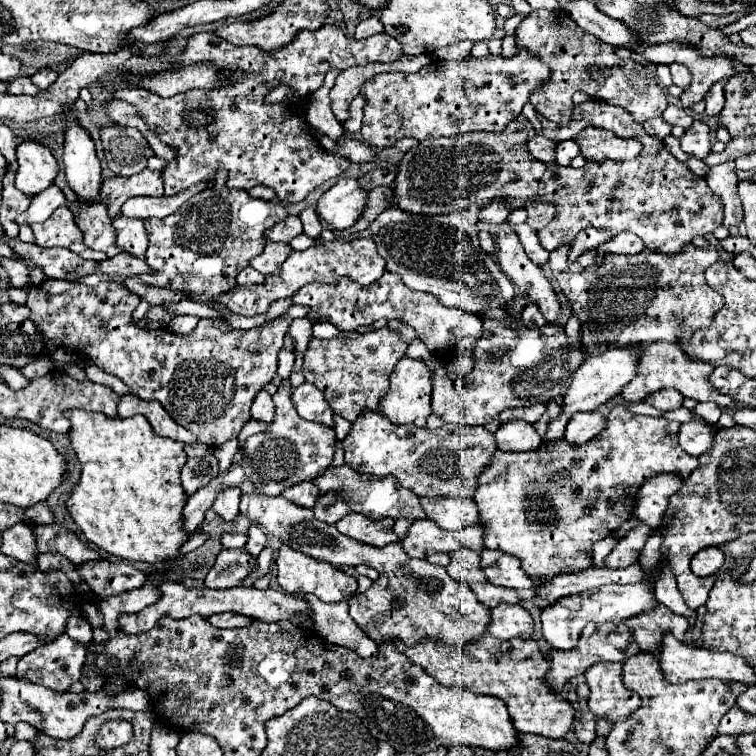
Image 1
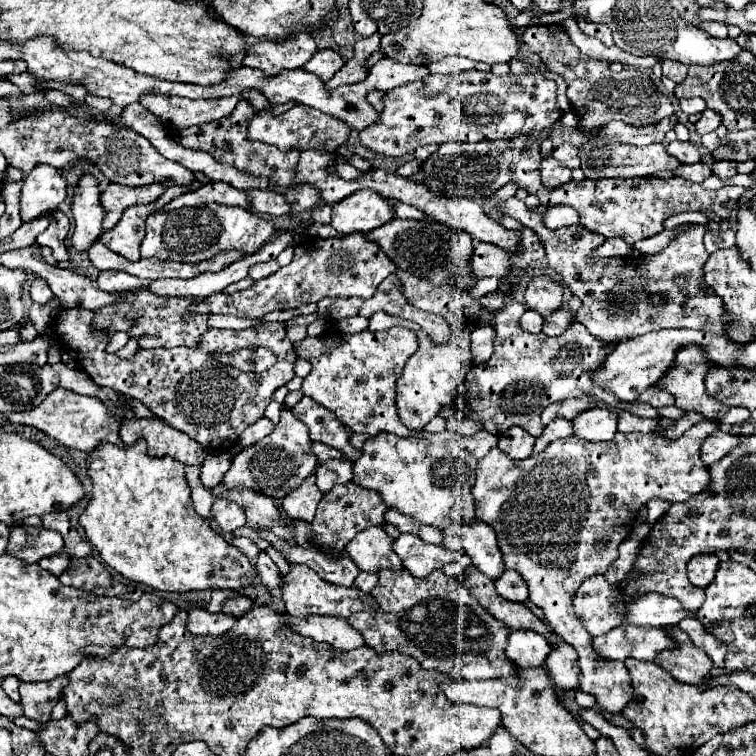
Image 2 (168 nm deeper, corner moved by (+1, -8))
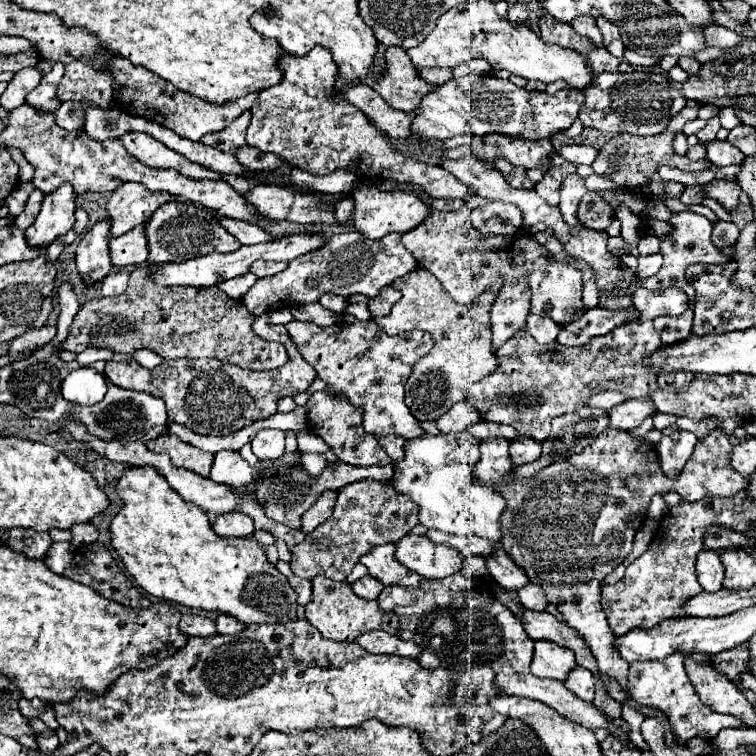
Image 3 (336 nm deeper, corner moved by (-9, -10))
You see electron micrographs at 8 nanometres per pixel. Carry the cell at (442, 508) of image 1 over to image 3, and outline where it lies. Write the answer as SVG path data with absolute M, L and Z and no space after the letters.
M495 544L495 556L485 556L485 564L495 582L507 590L519 590L529 580L523 576L523 570L503 552L501 544Z

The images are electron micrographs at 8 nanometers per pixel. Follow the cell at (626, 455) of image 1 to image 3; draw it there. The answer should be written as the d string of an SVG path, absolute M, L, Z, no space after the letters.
M607 428L605 432L597 434L593 442L581 454L571 454L565 460L549 464L547 468L539 470L535 478L511 476L513 468L511 468L511 458L509 458L509 443L505 438L483 440L481 460L475 466L477 480L481 480L483 484L489 484L507 500L507 506L501 512L503 548L513 558L513 562L529 576L529 580L543 588L547 600L557 608L557 612L563 616L567 626L571 626L585 640L585 644L589 646L591 654L597 660L597 672L607 676L609 680L615 680L619 688L625 694L629 694L629 684L627 684L629 664L619 656L617 648L613 646L615 634L611 632L607 618L603 614L603 608L599 604L603 580L615 570L617 564L621 564L629 556L633 536L641 528L647 514L647 506L655 492L673 490L683 500L697 502L711 496L733 496L735 492L747 486L747 478L737 474L729 464L731 442L721 428L711 430L709 436L697 442L685 468L675 478L669 478L661 470L655 444L647 440L635 440L633 436L629 436L629 432L621 432L615 428Z

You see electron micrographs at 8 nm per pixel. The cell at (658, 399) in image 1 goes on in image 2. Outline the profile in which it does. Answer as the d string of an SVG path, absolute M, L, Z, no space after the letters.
M649 386L641 396L639 396L641 402L647 402L651 404L653 408L661 408L661 406L671 406L675 402L675 398L667 392L667 390L659 390L657 386Z

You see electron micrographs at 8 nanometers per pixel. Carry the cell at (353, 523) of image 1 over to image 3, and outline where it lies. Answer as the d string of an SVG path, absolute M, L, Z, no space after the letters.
M381 544L375 546L367 556L361 556L359 560L369 568L369 574L377 580L381 580L385 586L399 584L399 586L419 586L421 576L411 572L409 568L403 568L399 560L395 560L395 544Z

